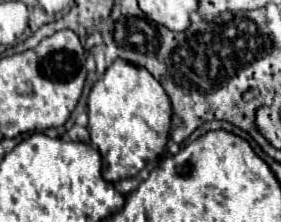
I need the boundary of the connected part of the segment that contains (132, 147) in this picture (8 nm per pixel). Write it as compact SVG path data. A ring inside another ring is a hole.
M116 59L106 73L94 83L90 97L88 97L88 131L92 143L98 147L102 155L102 177L108 183L118 183L128 177L136 177L148 163L158 159L166 147L170 135L170 121L172 121L172 107L166 91L162 85L144 69L122 59Z

